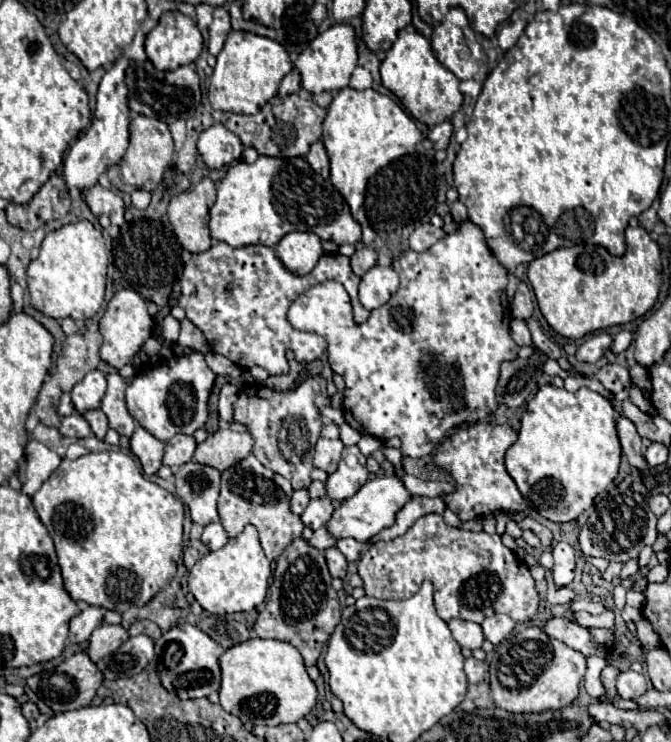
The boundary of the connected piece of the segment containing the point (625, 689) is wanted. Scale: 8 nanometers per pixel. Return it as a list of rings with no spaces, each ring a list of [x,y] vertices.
[[[631,669],[621,671],[617,677],[617,693],[623,699],[637,699],[639,695],[645,693],[645,687],[647,687],[645,675],[641,675],[637,671],[631,671]]]

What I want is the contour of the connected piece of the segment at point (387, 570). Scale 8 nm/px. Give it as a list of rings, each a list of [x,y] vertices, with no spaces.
[[[435,513],[421,517],[403,537],[397,537],[393,541],[373,543],[367,549],[367,553],[359,559],[359,577],[363,579],[365,595],[375,599],[407,599],[421,589],[423,581],[431,581],[435,591],[437,615],[443,621],[457,617],[457,619],[483,623],[493,613],[505,613],[517,623],[523,623],[527,619],[533,619],[539,605],[539,595],[535,589],[535,581],[529,573],[529,567],[525,565],[525,561],[521,561],[511,549],[507,549],[501,543],[501,537],[497,533],[489,535],[485,531],[473,533],[473,531],[457,529],[447,525],[443,521],[443,515],[435,515]]]

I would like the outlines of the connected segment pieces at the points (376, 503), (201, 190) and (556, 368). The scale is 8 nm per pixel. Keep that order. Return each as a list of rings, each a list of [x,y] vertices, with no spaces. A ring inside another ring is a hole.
[[[375,475],[373,479],[369,479],[351,499],[343,501],[331,521],[327,523],[327,529],[329,533],[335,537],[335,539],[341,539],[341,537],[353,537],[357,541],[369,541],[369,537],[377,535],[381,529],[385,527],[391,527],[395,523],[395,517],[397,513],[405,507],[405,503],[411,499],[413,495],[409,493],[409,489],[405,487],[403,479],[393,475],[393,477],[387,477],[387,475]]]
[[[203,177],[197,185],[177,193],[169,201],[169,223],[177,241],[191,253],[201,253],[211,247],[209,211],[215,203],[215,185]]]
[[[548,359],[544,366],[543,371],[551,376],[560,376],[562,379],[565,379],[568,376],[574,376],[573,371],[563,370],[556,360]]]

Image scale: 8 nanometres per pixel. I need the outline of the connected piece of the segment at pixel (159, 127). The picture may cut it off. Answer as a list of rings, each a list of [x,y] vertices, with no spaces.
[[[133,115],[129,147],[123,155],[123,161],[107,169],[107,177],[123,193],[133,193],[135,189],[153,191],[163,181],[163,173],[167,171],[167,167],[173,163],[173,149],[175,145],[173,145],[171,131],[163,121],[149,119],[143,115]]]

